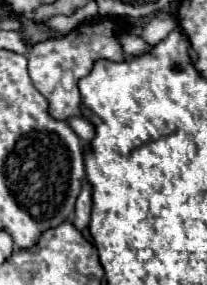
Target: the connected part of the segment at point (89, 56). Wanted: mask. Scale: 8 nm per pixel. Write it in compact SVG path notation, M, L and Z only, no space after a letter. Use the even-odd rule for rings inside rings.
M95 18L93 22L85 22L73 32L69 32L63 38L57 40L45 40L35 44L29 54L29 76L33 80L33 86L49 100L49 114L57 120L67 120L69 116L81 116L79 110L79 78L87 76L93 68L93 62L99 58L107 58L113 62L119 62L125 58L119 38L117 38L117 26L109 18Z

